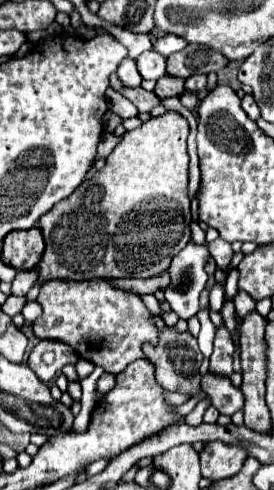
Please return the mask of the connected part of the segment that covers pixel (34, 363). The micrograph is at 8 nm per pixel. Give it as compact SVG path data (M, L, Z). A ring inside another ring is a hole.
M41 341L29 355L29 367L43 383L49 383L63 365L77 363L77 359L79 357L75 357L67 345L59 345L59 341Z

